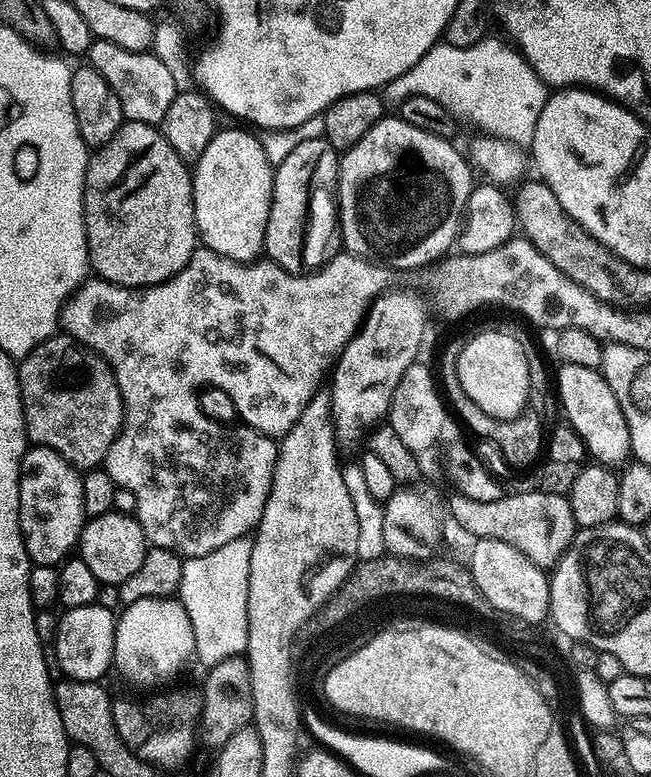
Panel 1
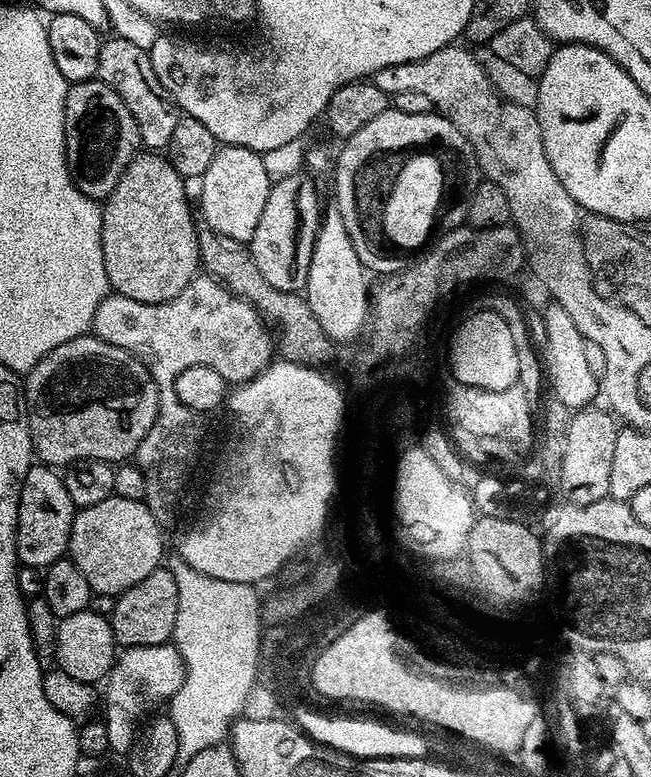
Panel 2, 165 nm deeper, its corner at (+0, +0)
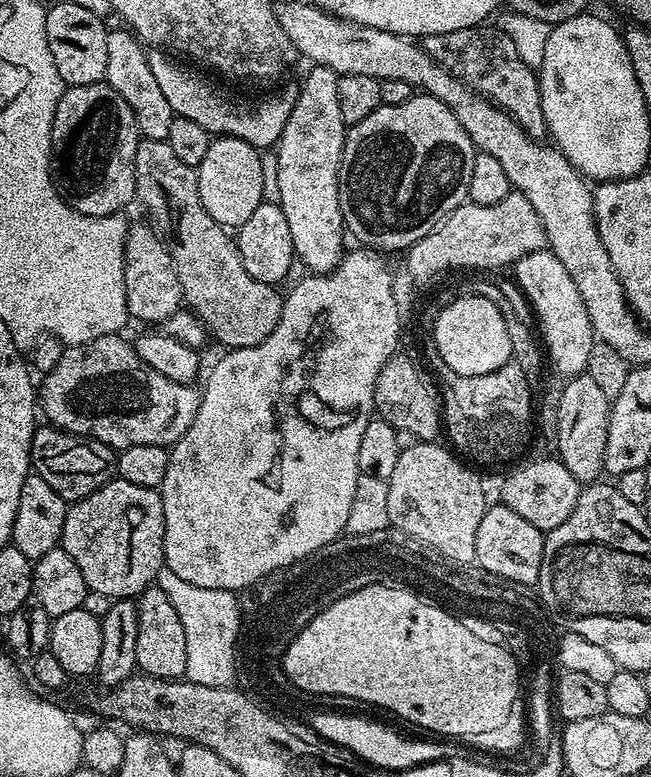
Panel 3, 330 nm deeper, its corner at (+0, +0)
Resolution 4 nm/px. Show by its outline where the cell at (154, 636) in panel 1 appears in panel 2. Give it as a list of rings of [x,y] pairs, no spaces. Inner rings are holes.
[[[175,643],[125,647],[106,677],[104,692],[102,688],[102,721],[109,738],[109,749],[113,753],[127,754],[149,715],[147,712],[171,700],[183,681],[184,663]]]

